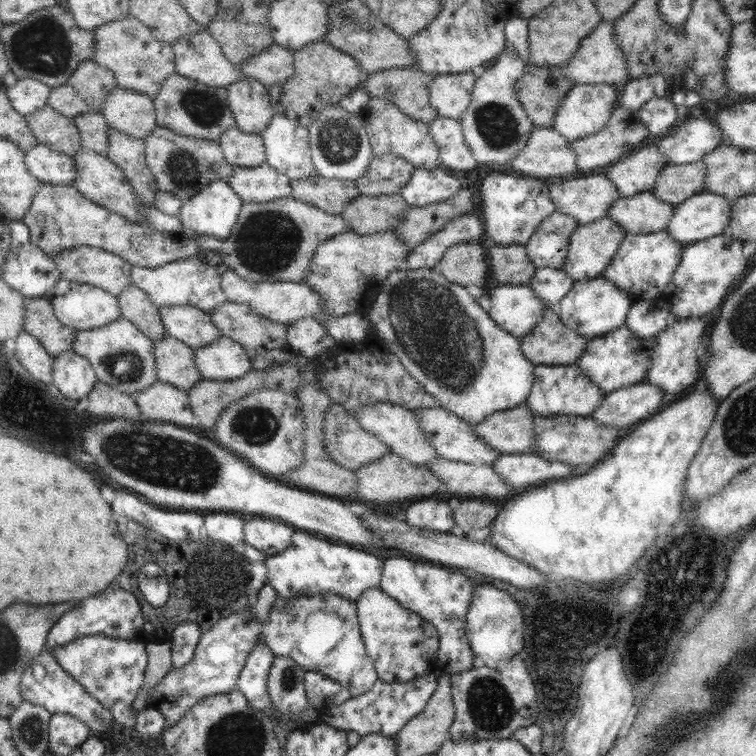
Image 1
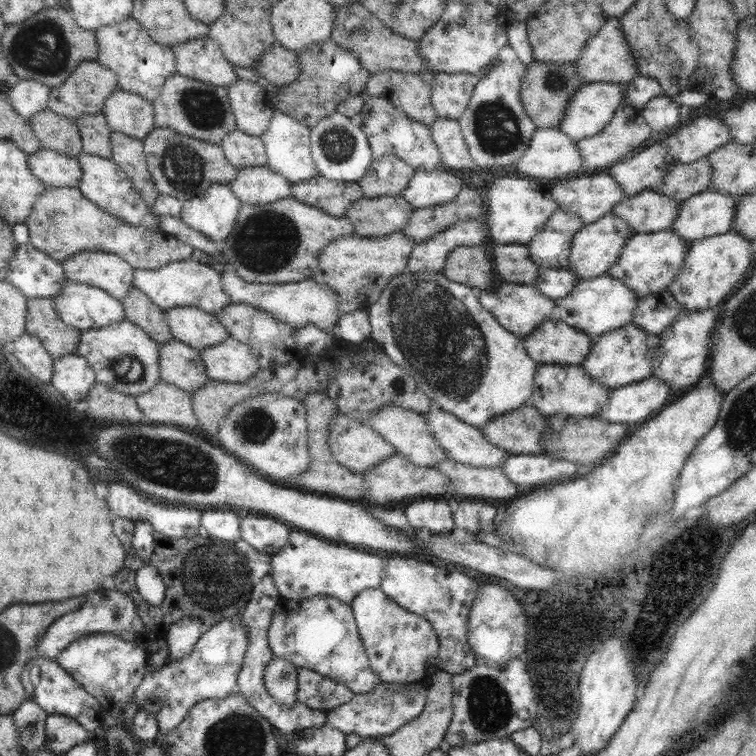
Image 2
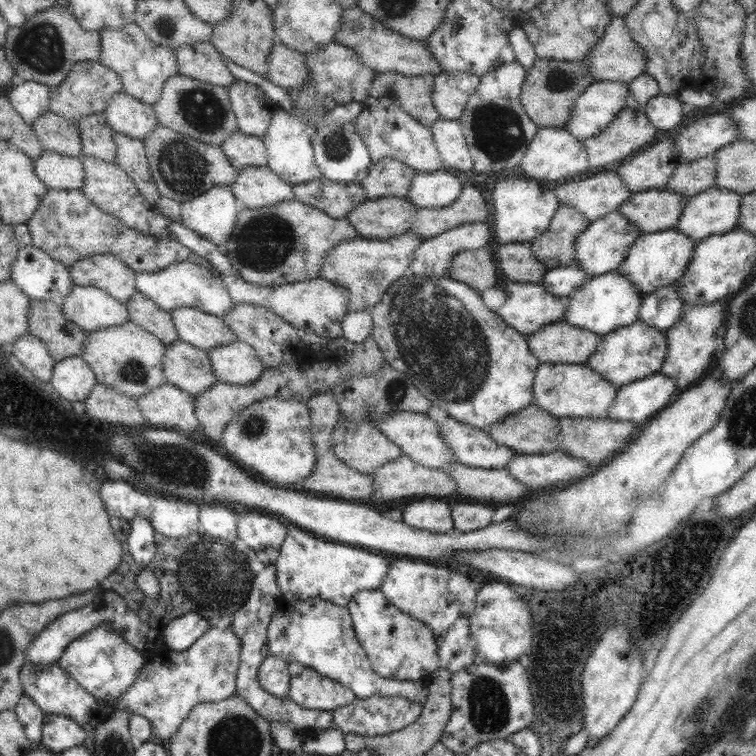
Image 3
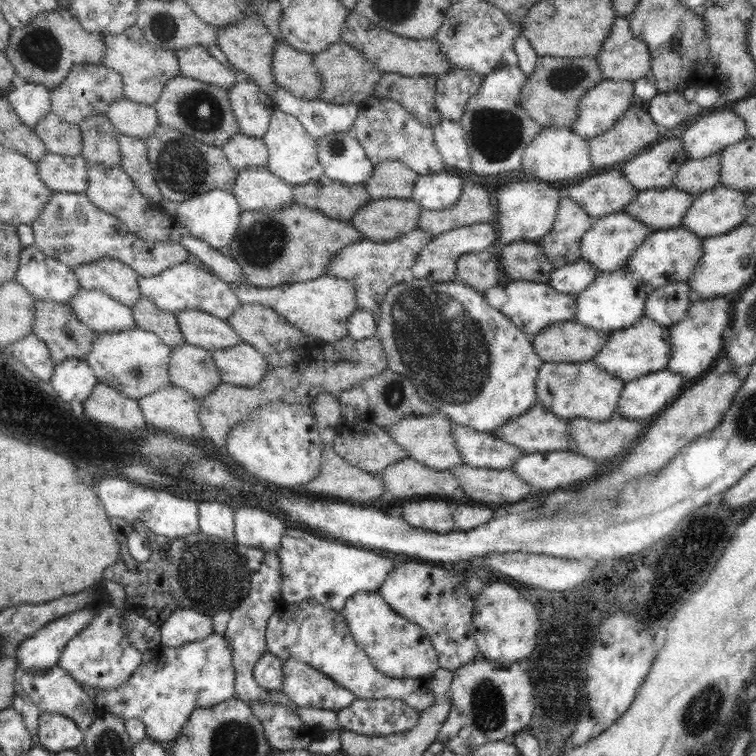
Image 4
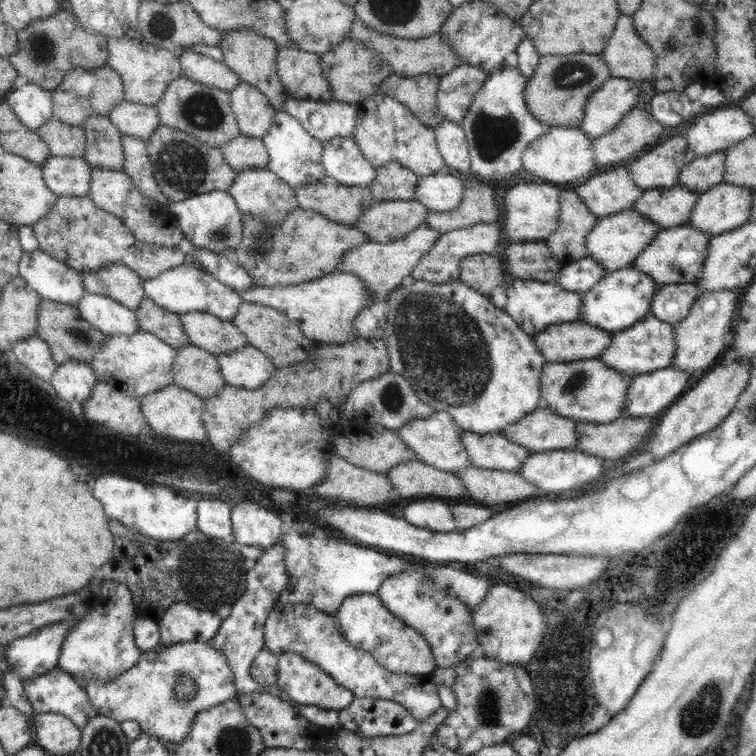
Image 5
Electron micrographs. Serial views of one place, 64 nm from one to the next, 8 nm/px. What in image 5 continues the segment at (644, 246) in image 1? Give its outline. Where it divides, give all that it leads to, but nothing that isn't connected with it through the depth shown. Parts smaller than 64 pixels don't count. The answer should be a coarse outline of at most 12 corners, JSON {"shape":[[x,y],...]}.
{"shape":[[698,227],[661,228],[633,265],[658,288],[696,283],[709,238]]}

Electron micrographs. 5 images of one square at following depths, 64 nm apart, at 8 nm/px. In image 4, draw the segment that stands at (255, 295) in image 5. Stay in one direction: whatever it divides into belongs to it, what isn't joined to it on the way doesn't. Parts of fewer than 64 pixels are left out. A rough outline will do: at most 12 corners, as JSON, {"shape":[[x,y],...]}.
{"shape":[[324,275],[266,288],[231,282],[312,340],[349,336],[357,290]]}

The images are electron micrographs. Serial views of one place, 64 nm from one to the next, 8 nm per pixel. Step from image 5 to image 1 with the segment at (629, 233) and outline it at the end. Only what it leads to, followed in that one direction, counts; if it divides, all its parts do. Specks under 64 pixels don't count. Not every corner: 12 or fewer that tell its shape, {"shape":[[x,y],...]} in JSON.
{"shape":[[605,217],[578,225],[562,270],[574,281],[600,276],[625,230]]}

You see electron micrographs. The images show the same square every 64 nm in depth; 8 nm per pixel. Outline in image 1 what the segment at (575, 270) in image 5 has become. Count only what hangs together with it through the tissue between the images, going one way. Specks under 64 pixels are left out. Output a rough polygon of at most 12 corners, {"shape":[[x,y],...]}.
{"shape":[[538,267],[527,286],[544,306],[557,309],[573,278]]}

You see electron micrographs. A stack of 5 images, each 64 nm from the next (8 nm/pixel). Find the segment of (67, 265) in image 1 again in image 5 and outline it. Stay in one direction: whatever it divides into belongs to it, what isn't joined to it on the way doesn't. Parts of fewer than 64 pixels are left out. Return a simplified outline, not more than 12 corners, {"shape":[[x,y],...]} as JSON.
{"shape":[[122,264],[82,270],[85,292],[135,311],[142,279]]}

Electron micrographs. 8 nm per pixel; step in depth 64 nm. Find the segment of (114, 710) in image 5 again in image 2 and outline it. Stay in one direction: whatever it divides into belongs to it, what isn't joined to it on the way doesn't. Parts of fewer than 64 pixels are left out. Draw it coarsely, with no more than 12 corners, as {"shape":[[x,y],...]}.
{"shape":[[238,615],[147,671],[130,705],[169,734],[198,702],[236,695]]}

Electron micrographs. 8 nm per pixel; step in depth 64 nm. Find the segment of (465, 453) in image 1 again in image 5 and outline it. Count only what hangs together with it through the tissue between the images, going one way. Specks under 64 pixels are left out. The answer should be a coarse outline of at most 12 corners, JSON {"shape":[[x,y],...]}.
{"shape":[[460,429],[478,468],[518,471],[532,452],[502,433]]}

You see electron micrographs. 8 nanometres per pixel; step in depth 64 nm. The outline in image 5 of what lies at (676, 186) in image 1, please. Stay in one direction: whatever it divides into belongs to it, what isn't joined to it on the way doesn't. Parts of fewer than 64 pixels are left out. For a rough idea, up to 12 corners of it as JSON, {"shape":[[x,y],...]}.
{"shape":[[722,151],[696,156],[678,184],[698,195],[725,180]]}

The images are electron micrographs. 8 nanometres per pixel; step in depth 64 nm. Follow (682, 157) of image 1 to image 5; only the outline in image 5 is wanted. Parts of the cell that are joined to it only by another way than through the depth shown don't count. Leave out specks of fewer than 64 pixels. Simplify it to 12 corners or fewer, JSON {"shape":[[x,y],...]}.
{"shape":[[739,108],[700,114],[684,140],[695,156],[724,152],[754,135]]}

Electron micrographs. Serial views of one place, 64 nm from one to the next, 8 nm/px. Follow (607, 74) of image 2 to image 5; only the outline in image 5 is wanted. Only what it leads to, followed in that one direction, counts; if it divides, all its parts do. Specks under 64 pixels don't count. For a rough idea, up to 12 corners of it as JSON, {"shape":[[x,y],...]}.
{"shape":[[619,15],[600,55],[612,78],[654,76],[657,58]]}

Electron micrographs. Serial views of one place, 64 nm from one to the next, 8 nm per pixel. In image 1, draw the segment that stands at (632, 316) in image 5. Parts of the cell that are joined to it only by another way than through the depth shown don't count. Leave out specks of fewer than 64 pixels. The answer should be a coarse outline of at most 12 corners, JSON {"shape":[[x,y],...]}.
{"shape":[[600,276],[574,281],[559,319],[586,340],[626,325],[632,300]]}

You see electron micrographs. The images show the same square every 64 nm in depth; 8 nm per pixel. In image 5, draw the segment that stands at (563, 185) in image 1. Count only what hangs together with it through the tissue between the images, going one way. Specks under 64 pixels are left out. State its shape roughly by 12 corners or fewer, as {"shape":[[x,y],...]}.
{"shape":[[626,167],[592,175],[574,191],[597,219],[642,196]]}

